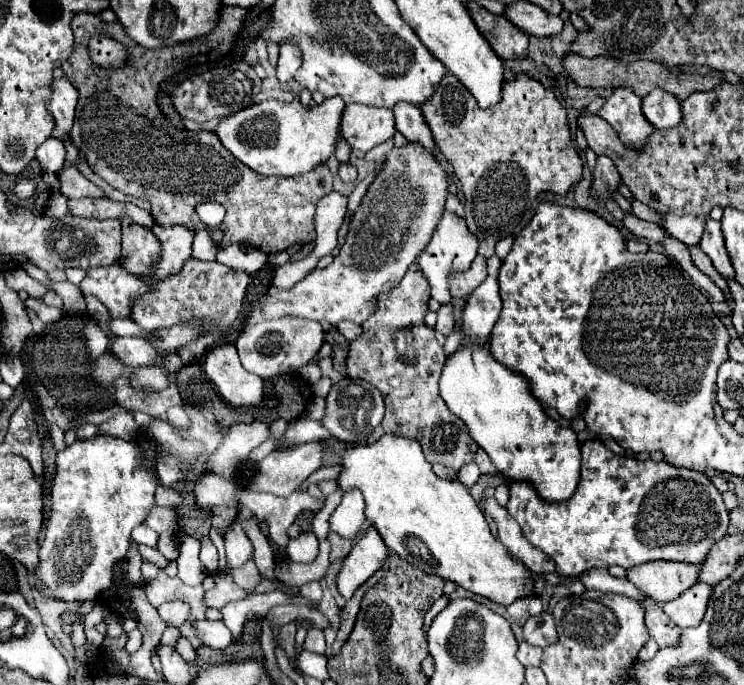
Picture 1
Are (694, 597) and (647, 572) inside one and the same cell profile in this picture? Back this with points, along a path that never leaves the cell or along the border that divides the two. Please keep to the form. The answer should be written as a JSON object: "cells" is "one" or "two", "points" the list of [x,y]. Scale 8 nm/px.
{"cells":"two","points":[[661,604],[677,599],[678,597],[680,597],[680,595],[683,595],[690,587],[696,586],[696,583],[699,582]]}

